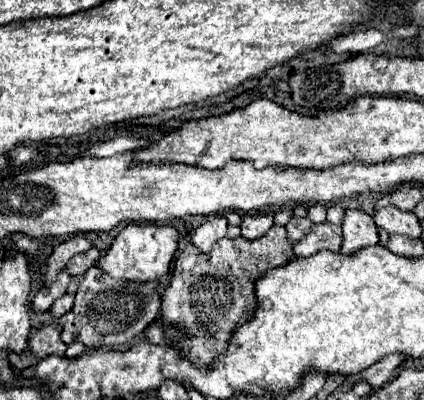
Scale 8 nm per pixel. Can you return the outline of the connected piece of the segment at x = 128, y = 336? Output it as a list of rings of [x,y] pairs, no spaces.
[[[92,266],[86,272],[84,282],[78,286],[76,302],[68,314],[58,322],[64,326],[62,340],[82,342],[88,348],[96,346],[116,346],[140,336],[160,314],[160,294],[158,280],[150,282],[132,282],[122,278],[112,278],[100,268]]]

